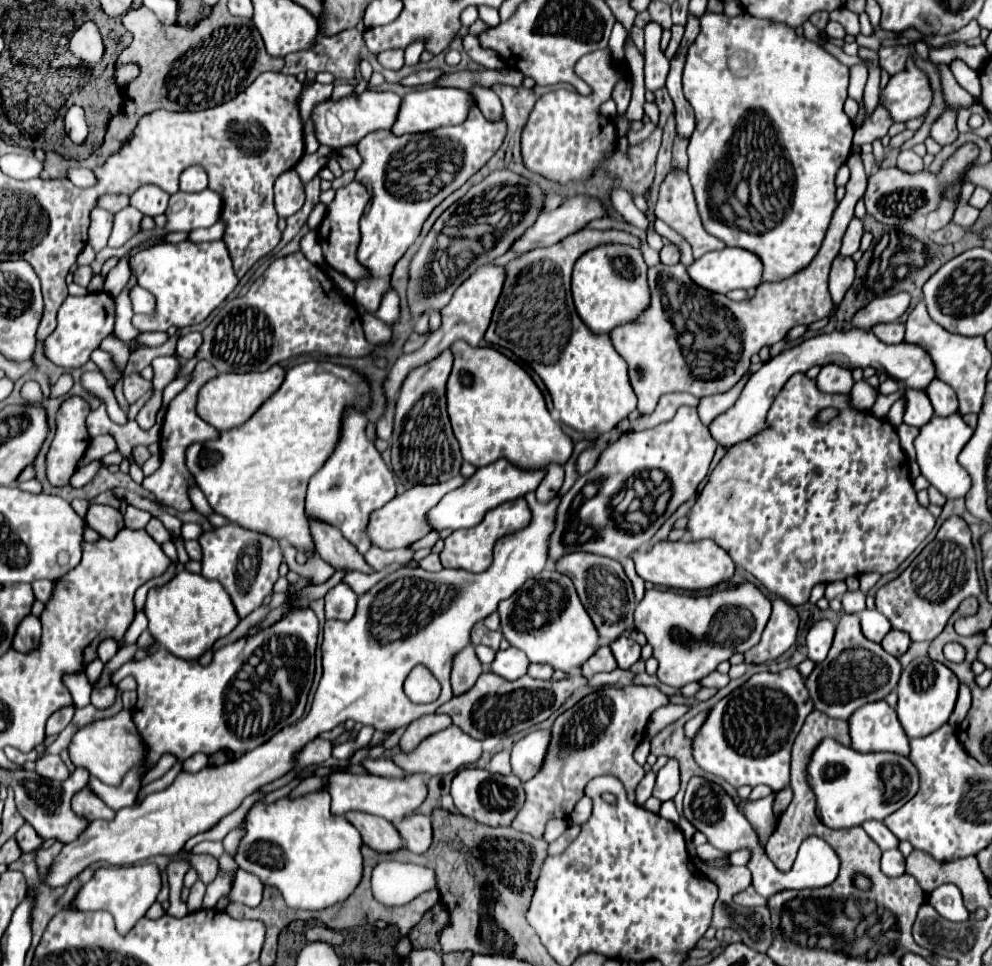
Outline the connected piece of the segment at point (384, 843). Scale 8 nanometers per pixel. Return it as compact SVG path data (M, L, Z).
M347 812L345 818L359 830L363 844L377 852L393 852L403 846L397 828L379 816L369 816L365 812Z

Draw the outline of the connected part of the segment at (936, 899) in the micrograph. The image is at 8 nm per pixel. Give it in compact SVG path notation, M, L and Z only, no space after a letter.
M943 884L943 886L935 888L929 894L929 900L927 902L933 904L933 908L943 918L949 918L949 920L955 920L955 922L961 922L961 920L967 920L969 918L969 912L963 906L961 892L959 892L959 888L955 884Z

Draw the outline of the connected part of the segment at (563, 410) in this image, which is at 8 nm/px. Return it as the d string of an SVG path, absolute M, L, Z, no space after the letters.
M585 228L553 246L533 248L505 264L501 300L497 300L493 320L485 332L487 342L511 350L535 370L549 390L563 424L579 432L597 434L613 430L637 404L627 378L627 362L615 352L609 334L593 334L583 324L571 298L571 270L575 260L583 252L609 242L639 246L639 240L625 232Z

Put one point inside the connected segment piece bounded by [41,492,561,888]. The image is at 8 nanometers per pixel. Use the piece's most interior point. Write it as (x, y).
(363, 675)

